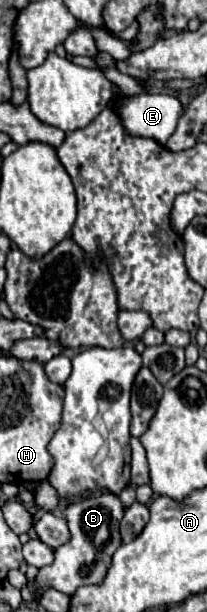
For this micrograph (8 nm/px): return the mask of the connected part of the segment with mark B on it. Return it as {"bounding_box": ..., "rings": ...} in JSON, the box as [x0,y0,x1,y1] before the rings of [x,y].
{"bounding_box":[35,492,123,596],"rings":[[[111,492],[87,494],[77,502],[71,502],[65,508],[65,520],[67,520],[71,538],[69,542],[65,542],[55,550],[53,564],[39,570],[35,578],[37,594],[41,594],[45,588],[57,588],[67,596],[71,596],[79,586],[99,584],[103,580],[107,566],[111,564],[113,552],[121,544],[121,534],[119,534],[121,518],[123,518],[123,504]]]}

